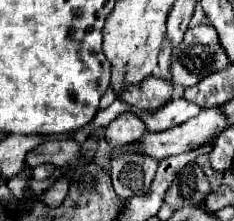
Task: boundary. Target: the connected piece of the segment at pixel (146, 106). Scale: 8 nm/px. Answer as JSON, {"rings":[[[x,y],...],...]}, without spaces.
{"rings":[[[148,76],[144,78],[144,82],[140,82],[140,86],[132,86],[132,90],[124,90],[120,98],[126,104],[136,106],[140,110],[156,110],[158,106],[166,104],[172,98],[172,84],[166,82],[164,78]]]}

